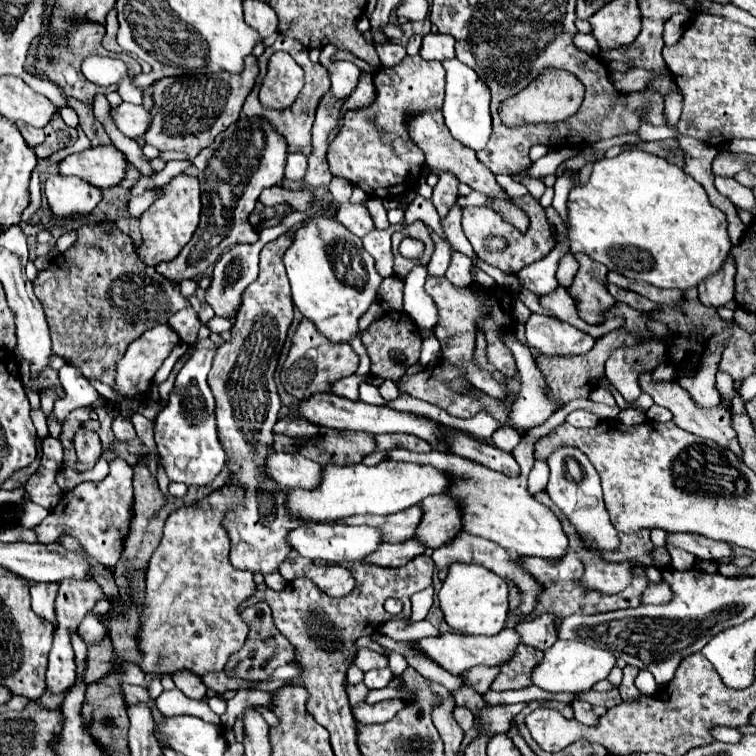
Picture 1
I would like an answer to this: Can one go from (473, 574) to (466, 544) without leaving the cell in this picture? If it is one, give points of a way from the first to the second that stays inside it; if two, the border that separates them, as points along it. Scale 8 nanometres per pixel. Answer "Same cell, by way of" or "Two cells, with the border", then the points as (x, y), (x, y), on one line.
Two cells, with the border (443, 581), (447, 577), (449, 568), (454, 563), (480, 564), (508, 581)

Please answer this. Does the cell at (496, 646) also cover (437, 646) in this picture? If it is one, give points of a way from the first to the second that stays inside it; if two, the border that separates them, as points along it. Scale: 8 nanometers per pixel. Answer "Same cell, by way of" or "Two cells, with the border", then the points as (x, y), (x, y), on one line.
Same cell, by way of (466, 645)

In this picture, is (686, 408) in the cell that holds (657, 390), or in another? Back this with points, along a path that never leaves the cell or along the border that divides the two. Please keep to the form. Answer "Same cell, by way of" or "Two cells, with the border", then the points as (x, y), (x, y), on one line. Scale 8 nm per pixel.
Same cell, by way of (674, 399)

